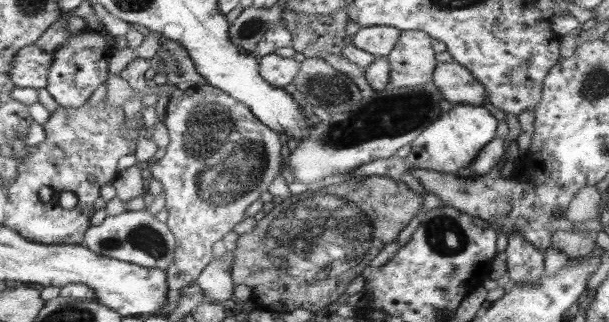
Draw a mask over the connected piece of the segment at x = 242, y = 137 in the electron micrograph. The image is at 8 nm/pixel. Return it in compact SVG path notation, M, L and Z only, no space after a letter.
M205 84L187 90L176 89L169 96L165 126L169 130L167 153L151 166L151 178L163 185L166 210L169 213L168 226L176 237L175 261L165 271L168 289L183 289L197 281L204 268L212 261L213 244L233 230L243 218L245 210L259 200L259 196L271 186L273 178L279 176L281 168L281 140L279 134L256 115L245 103L219 88Z

